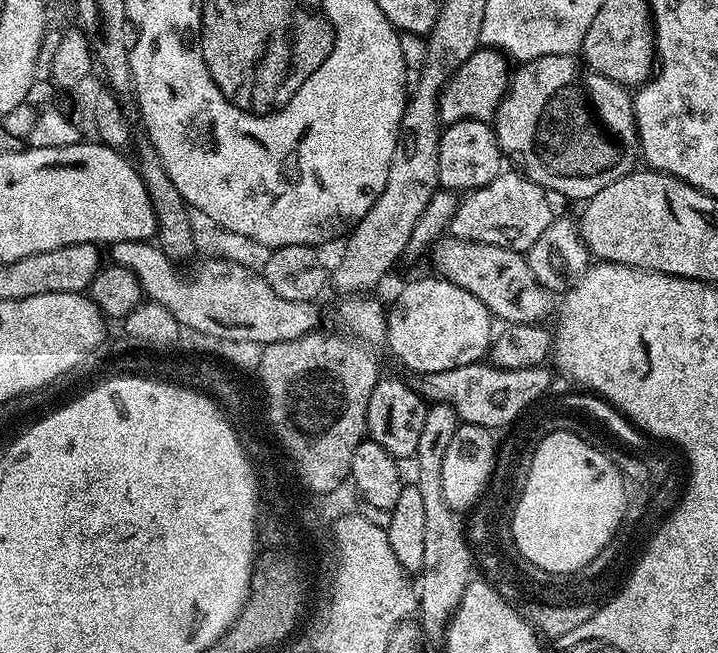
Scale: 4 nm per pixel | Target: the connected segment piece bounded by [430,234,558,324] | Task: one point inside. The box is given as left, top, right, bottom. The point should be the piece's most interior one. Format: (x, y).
(501, 278)

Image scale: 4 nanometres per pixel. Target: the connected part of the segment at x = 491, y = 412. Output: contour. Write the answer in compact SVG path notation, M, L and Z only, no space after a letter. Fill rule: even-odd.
M477 362L458 366L454 370L421 372L415 377L414 387L425 401L448 404L455 409L463 423L477 424L489 430L503 429L517 420L531 404L539 401L552 384L547 367L506 370L491 362Z

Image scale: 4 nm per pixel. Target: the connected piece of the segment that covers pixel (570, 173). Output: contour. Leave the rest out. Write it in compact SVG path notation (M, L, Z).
M546 56L538 57L537 60L526 60L519 65L511 73L510 83L507 92L504 94L504 100L496 109L494 117L494 131L496 140L500 144L500 151L505 157L512 156L512 160L517 169L523 175L528 176L534 183L541 184L543 188L547 188L549 193L557 194L561 192L564 196L569 196L572 200L580 200L579 202L587 202L592 199L594 194L598 194L598 190L602 190L602 186L610 186L610 182L614 182L618 178L622 178L628 172L633 171L637 167L638 161L641 159L640 139L638 138L638 130L636 129L636 115L632 109L632 96L629 89L623 84L615 84L610 78L606 78L602 74L591 70L583 70L580 72L581 65L576 65L577 57L569 56Z

